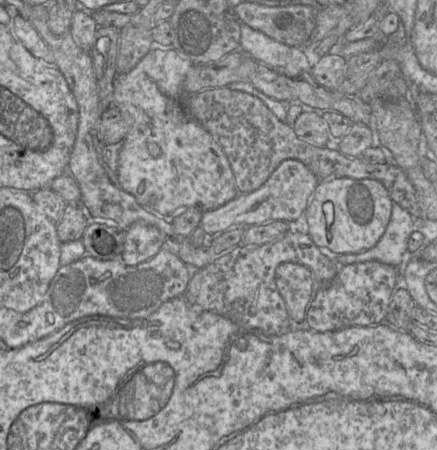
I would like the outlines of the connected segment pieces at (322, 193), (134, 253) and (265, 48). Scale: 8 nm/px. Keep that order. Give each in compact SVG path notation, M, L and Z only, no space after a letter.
M331 178L320 181L305 210L306 232L313 242L338 255L374 247L386 231L393 201L385 186L373 179Z
M135 222L125 230L120 259L128 266L140 264L154 257L163 244L164 238L156 227Z
M240 23L240 50L249 54L259 64L265 64L287 77L294 77L303 72L311 72L308 57L303 47L291 47Z

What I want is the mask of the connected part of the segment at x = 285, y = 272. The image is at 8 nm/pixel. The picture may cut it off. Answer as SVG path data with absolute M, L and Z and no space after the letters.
M281 263L276 268L275 282L292 323L302 323L317 293L317 282L310 269L297 263Z

